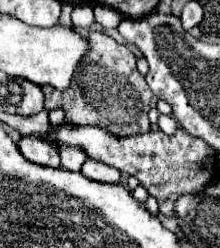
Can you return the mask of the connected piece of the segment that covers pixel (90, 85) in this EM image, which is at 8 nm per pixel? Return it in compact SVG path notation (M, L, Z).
M91 33L89 37L91 51L77 67L73 83L65 91L43 85L45 109L65 109L65 121L73 125L91 125L101 127L117 137L131 137L151 131L147 113L157 105L157 97L149 91L145 77L135 67L135 55L113 37L105 33Z

